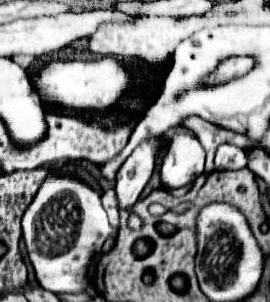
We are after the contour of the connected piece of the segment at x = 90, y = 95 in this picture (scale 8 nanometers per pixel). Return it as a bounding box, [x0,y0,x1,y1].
[32,56,132,110]

